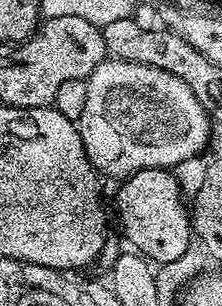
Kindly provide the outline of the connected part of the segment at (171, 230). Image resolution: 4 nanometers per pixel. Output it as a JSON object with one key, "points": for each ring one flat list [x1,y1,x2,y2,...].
{"points":[[165,167,141,169,129,178,122,180,118,187,119,192,115,195,115,207,119,210,119,223,123,226,122,238,128,244,131,242,130,246,152,264,177,262,190,249,191,239,193,243,193,219,188,208,187,211,183,208,185,199,174,174]]}

